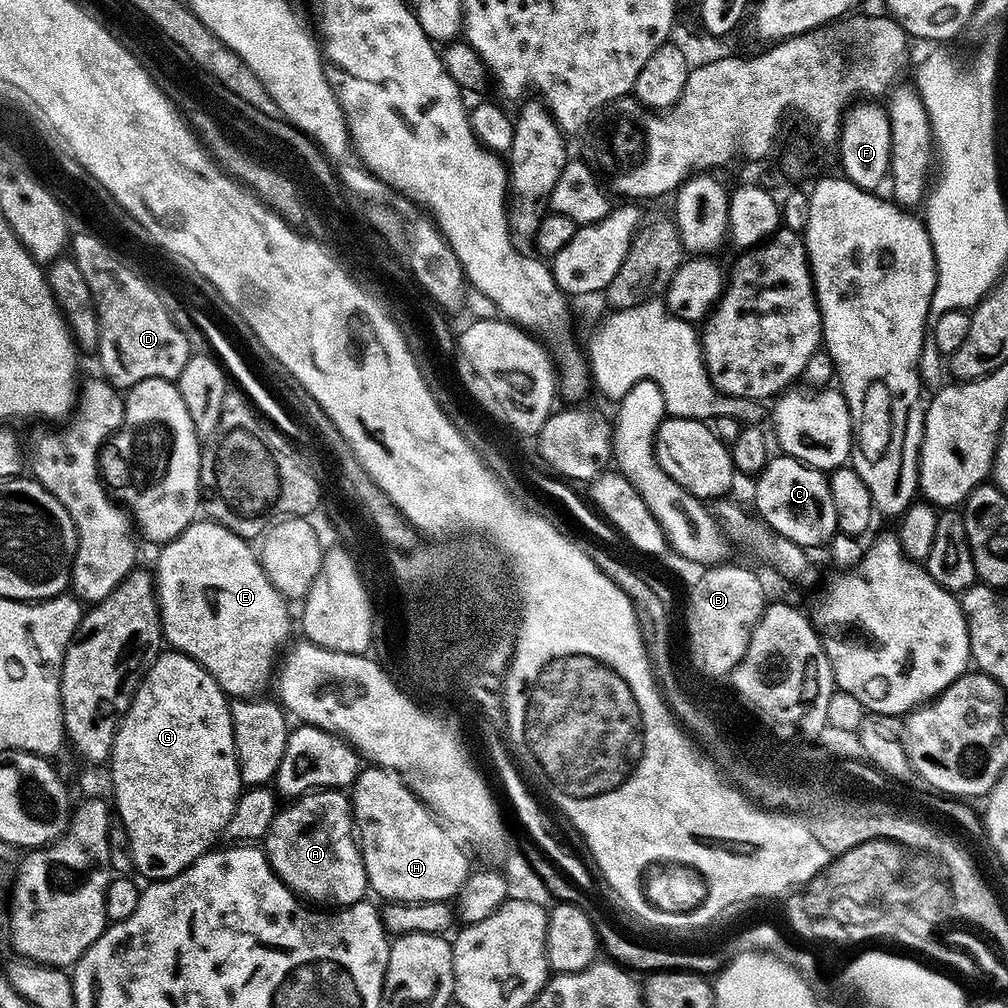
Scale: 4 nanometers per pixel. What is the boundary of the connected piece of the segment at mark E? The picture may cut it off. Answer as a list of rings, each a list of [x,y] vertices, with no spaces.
[[[197,522],[177,540],[171,540],[159,549],[160,557],[154,567],[160,625],[164,628],[165,641],[175,651],[201,664],[218,682],[225,696],[238,700],[260,698],[267,693],[264,691],[271,680],[273,683],[278,668],[280,644],[287,645],[288,635],[292,632],[289,601],[272,585],[252,547],[249,541],[220,524]]]

